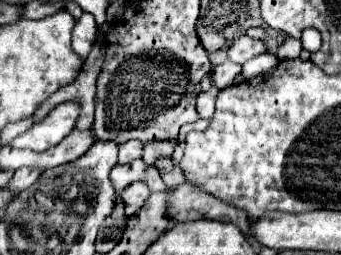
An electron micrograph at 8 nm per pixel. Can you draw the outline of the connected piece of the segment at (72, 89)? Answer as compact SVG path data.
M95 43L79 77L59 89L57 93L53 93L33 115L33 121L41 121L55 105L63 103L63 101L81 101L81 117L76 123L76 129L79 131L87 130L93 125L93 101L95 101L95 85L97 85L97 77L99 77L99 69L103 67L103 43Z

